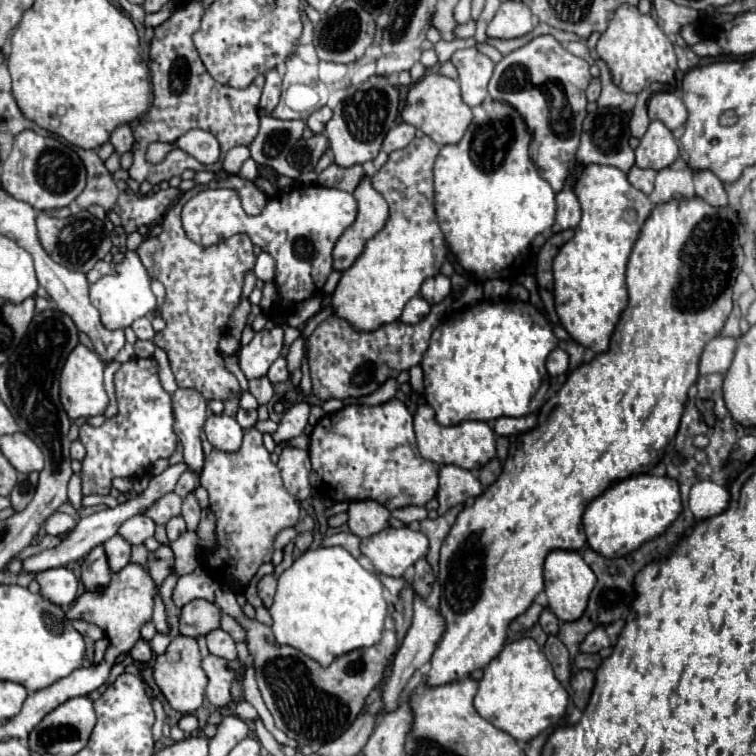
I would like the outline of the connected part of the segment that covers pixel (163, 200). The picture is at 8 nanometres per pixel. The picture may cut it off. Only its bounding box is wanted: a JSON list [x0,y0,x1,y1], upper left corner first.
[113,187,181,233]

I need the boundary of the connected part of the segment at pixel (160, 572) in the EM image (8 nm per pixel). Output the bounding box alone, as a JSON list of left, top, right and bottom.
[147,547,173,583]

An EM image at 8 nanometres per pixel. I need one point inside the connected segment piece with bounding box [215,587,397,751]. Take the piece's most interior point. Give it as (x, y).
(312, 704)

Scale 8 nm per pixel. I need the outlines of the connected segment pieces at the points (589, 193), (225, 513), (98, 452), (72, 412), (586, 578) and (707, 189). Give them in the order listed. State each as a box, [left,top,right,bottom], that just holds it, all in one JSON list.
[[553,165,653,353],[199,427,299,585],[79,357,177,495],[61,343,109,419],[545,551,595,621],[693,171,727,207]]

